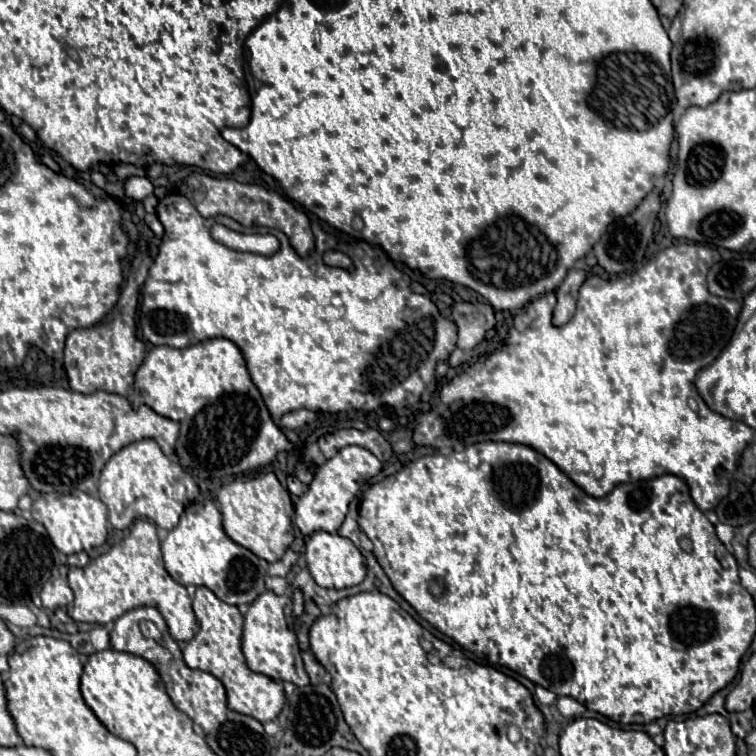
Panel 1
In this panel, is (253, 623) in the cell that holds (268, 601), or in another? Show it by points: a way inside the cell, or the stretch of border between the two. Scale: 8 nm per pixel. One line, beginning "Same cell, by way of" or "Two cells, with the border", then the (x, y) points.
Same cell, by way of (261, 602), (249, 619)

